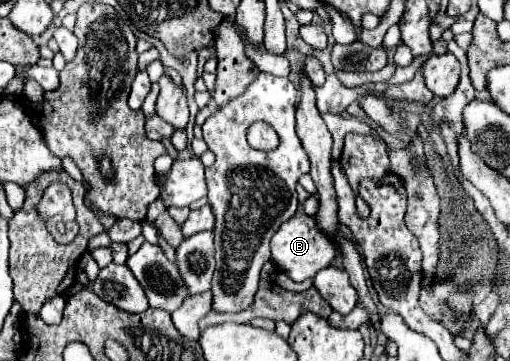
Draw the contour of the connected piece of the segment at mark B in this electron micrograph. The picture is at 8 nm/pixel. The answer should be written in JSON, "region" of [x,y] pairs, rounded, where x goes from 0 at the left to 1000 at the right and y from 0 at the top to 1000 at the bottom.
{"region":[[[580,584],[576,601],[541,640],[529,679],[533,679],[533,729],[545,740],[545,751],[561,756],[573,778],[612,773],[627,745],[643,740],[663,701],[659,673],[620,629],[616,601],[604,601],[592,584]]]}

